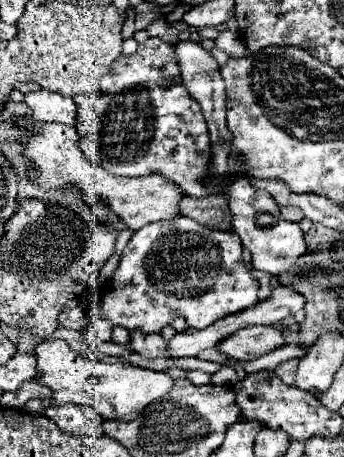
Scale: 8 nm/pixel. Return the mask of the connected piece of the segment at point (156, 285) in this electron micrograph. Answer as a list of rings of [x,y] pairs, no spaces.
[[[176,216],[172,220],[160,220],[140,228],[132,234],[128,246],[122,250],[118,268],[110,278],[108,286],[100,292],[98,302],[88,308],[90,316],[108,318],[114,326],[122,326],[128,332],[140,330],[144,334],[160,334],[160,330],[172,324],[174,314],[182,314],[190,328],[202,330],[216,320],[246,310],[258,302],[258,280],[248,272],[242,258],[242,242],[234,232],[210,230],[186,216]]]

